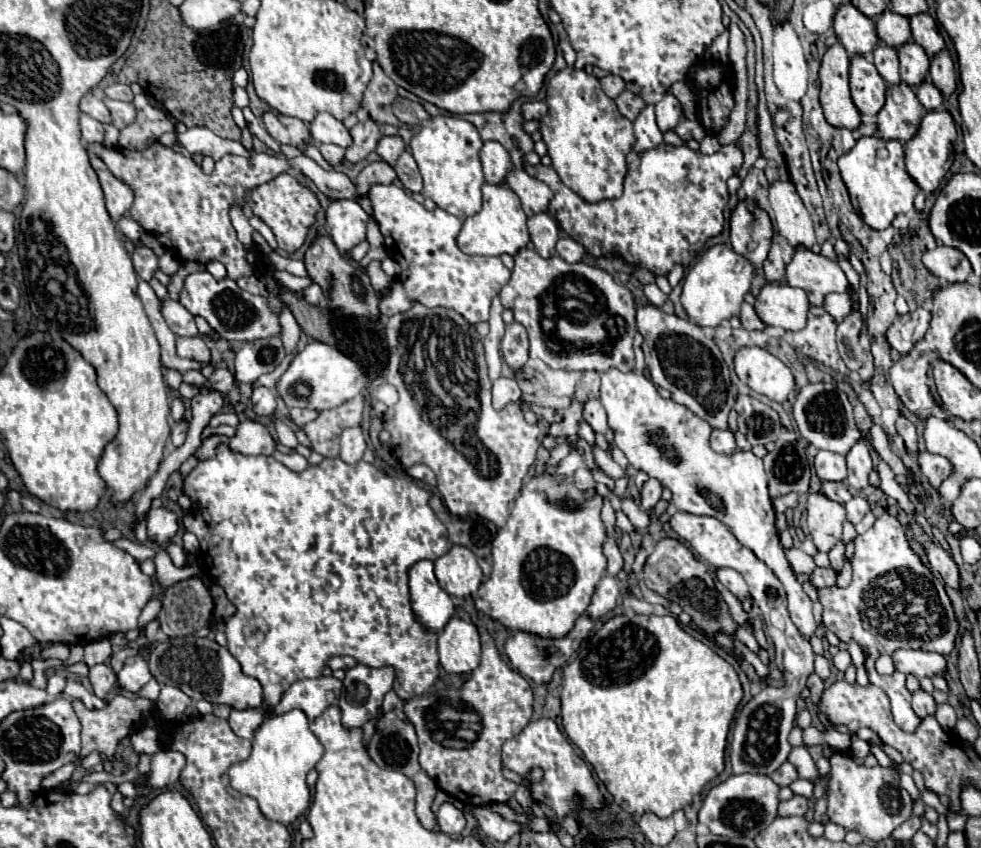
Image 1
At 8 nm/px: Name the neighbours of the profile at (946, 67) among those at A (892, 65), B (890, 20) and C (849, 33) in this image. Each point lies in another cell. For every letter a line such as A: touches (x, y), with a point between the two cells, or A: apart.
A: apart
B: apart
C: apart

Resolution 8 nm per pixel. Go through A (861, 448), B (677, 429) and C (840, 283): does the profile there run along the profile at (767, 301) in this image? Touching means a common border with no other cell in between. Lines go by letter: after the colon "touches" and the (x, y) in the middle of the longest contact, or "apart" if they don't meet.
A: apart
B: apart
C: touches (799, 288)

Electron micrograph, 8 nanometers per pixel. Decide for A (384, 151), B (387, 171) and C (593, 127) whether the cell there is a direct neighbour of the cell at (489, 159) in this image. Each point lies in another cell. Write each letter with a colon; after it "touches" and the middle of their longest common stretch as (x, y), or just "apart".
A: apart
B: apart
C: apart

